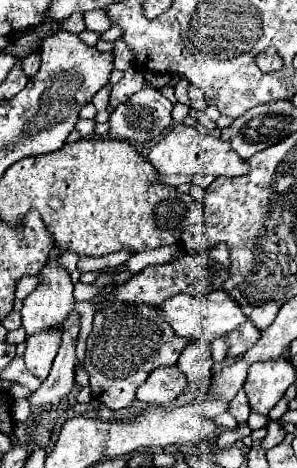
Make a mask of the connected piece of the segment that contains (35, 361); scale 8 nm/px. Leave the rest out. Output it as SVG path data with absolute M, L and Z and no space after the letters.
M63 329L59 331L39 331L39 335L27 337L27 351L25 351L25 363L27 369L37 377L37 379L47 379L51 371L51 363L57 355L59 349L59 339L61 339Z

